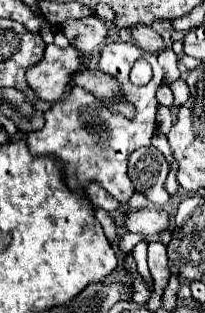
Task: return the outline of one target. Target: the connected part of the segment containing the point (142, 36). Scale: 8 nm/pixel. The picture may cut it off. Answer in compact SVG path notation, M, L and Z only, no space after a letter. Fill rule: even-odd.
M135 24L129 28L131 38L147 52L159 52L163 48L169 46L169 40L165 40L163 36L159 36L153 28L145 26L145 24Z

